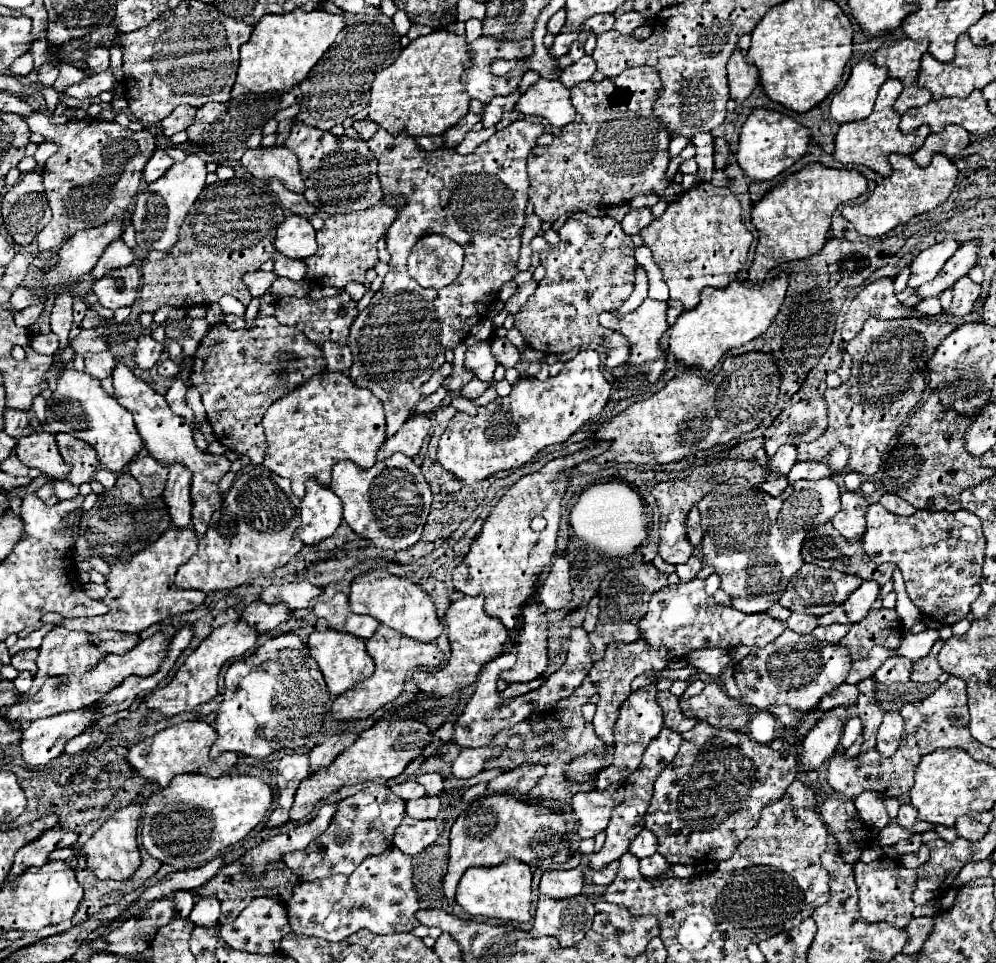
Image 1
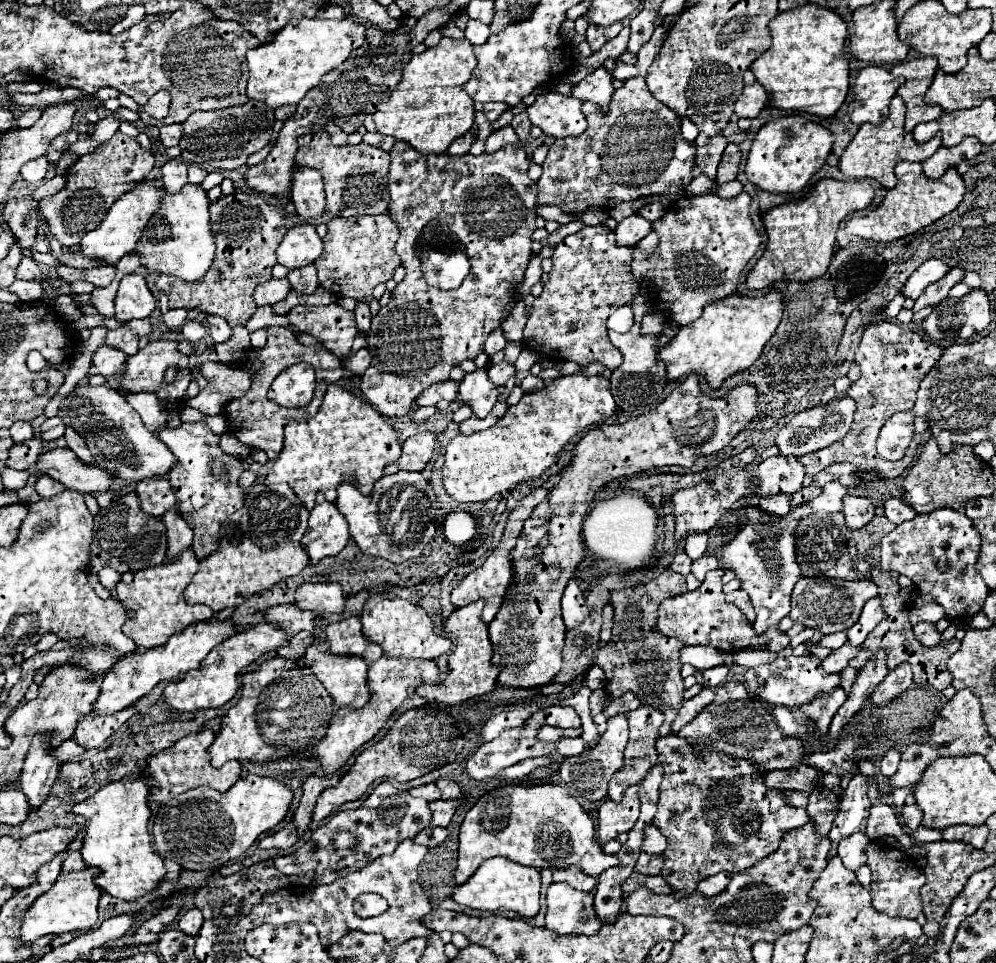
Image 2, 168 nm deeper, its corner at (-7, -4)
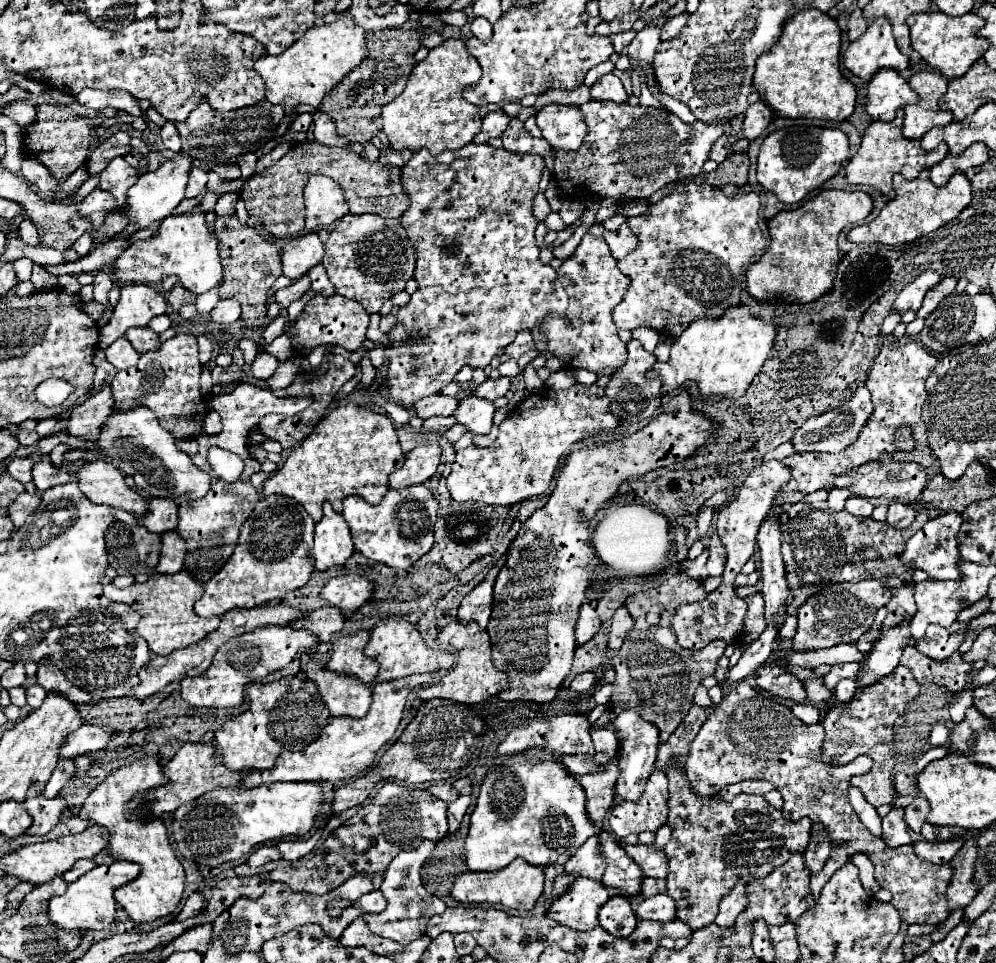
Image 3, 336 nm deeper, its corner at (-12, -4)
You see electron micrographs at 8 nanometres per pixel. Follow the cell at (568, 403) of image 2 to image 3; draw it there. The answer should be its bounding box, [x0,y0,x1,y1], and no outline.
[448,384,618,506]

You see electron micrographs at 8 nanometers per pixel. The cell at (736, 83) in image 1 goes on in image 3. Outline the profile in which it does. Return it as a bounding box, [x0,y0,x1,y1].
[742,102,772,140]

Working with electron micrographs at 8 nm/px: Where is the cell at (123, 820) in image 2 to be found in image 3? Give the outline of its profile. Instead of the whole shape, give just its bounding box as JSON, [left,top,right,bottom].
[80,756,186,924]

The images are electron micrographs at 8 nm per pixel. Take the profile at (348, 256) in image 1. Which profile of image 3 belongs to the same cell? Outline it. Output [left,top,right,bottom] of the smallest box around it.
[324,214,416,314]

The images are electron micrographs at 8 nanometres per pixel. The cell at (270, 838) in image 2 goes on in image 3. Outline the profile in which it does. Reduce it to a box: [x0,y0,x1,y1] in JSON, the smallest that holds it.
[246,846,280,868]

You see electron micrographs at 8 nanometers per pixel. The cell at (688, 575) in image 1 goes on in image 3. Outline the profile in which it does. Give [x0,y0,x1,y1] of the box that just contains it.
[706,532,726,576]

